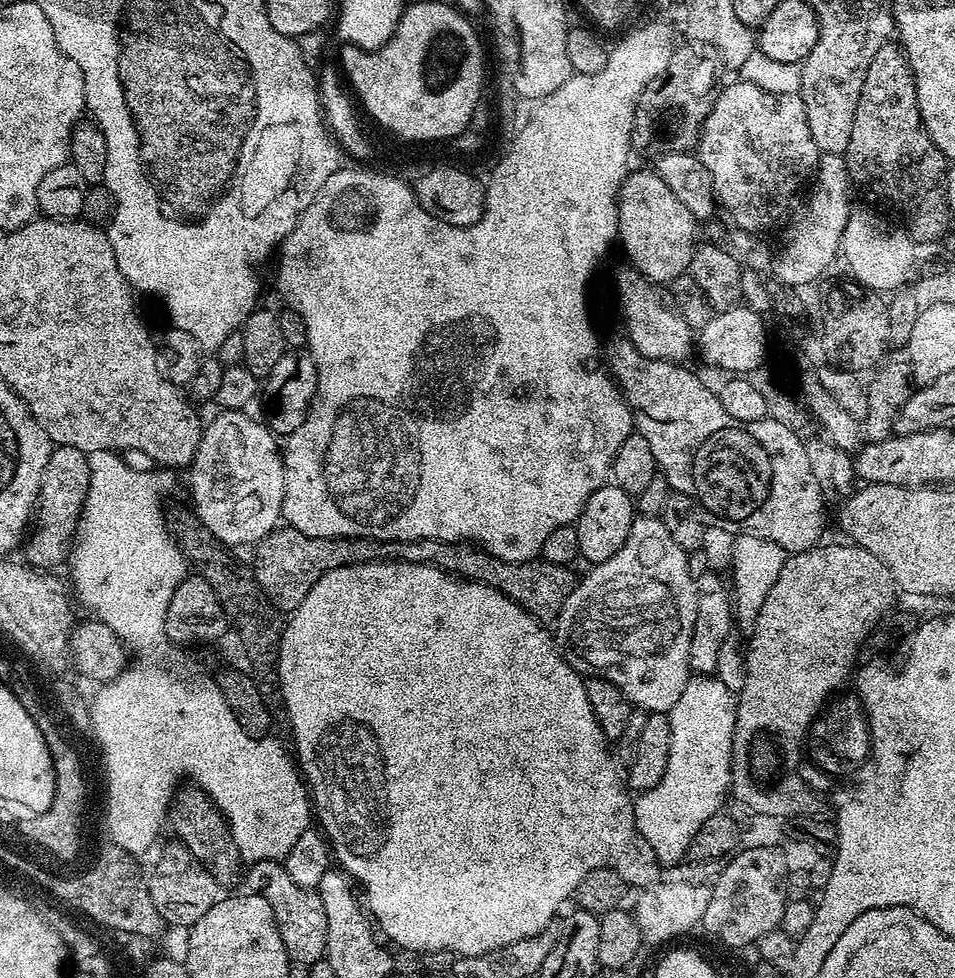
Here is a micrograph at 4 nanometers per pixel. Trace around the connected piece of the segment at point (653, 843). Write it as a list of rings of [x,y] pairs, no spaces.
[[[695,675],[689,679],[686,689],[682,692],[682,697],[678,698],[678,702],[674,704],[671,711],[668,713],[668,721],[671,728],[671,742],[670,750],[667,754],[667,766],[663,772],[662,778],[659,779],[658,784],[652,787],[650,790],[641,793],[633,803],[633,812],[635,814],[635,826],[639,831],[641,840],[644,841],[649,852],[656,857],[657,861],[661,865],[667,866],[667,864],[679,865],[684,859],[686,850],[690,846],[692,836],[698,832],[702,824],[706,822],[707,818],[717,815],[721,811],[721,804],[725,798],[727,799],[728,791],[731,785],[731,769],[732,769],[732,742],[733,742],[733,728],[736,721],[735,699],[734,692],[716,676],[701,676]]]

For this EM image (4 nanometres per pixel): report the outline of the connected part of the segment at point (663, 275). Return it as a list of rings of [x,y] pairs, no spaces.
[[[629,171],[620,187],[620,197],[616,200],[616,213],[618,214],[619,247],[624,247],[628,255],[627,263],[635,268],[641,276],[646,277],[657,286],[671,285],[674,278],[685,275],[692,261],[692,251],[698,243],[696,227],[698,221],[690,214],[681,199],[667,186],[667,179],[660,177],[656,172]]]

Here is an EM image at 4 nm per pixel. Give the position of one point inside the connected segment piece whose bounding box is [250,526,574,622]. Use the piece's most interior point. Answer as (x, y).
(287, 562)

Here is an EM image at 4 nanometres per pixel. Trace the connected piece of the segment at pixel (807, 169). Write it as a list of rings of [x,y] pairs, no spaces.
[[[745,80],[735,83],[717,91],[714,106],[700,127],[698,155],[713,179],[719,207],[728,211],[732,224],[742,231],[764,234],[792,207],[797,207],[806,185],[815,177],[822,154],[818,146],[814,146],[814,138],[810,138],[810,122],[806,122],[806,106],[799,94],[770,94],[762,90],[762,86],[754,86]]]

